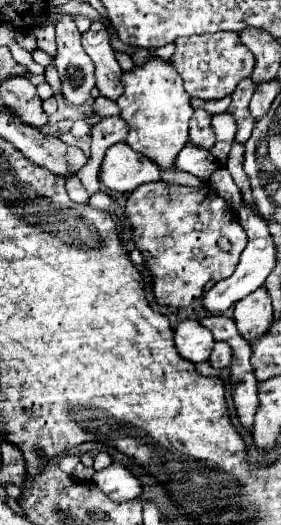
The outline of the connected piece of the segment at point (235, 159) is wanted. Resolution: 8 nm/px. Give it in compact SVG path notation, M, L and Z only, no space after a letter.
M234 141L234 143L232 143L232 149L230 149L230 155L228 155L228 161L226 161L226 169L232 173L234 181L236 181L238 187L242 189L246 201L248 201L248 203L252 205L252 209L254 209L254 199L252 199L252 193L250 193L250 181L248 181L248 177L246 177L246 173L244 173L242 163L244 163L244 145L240 145L240 143Z

